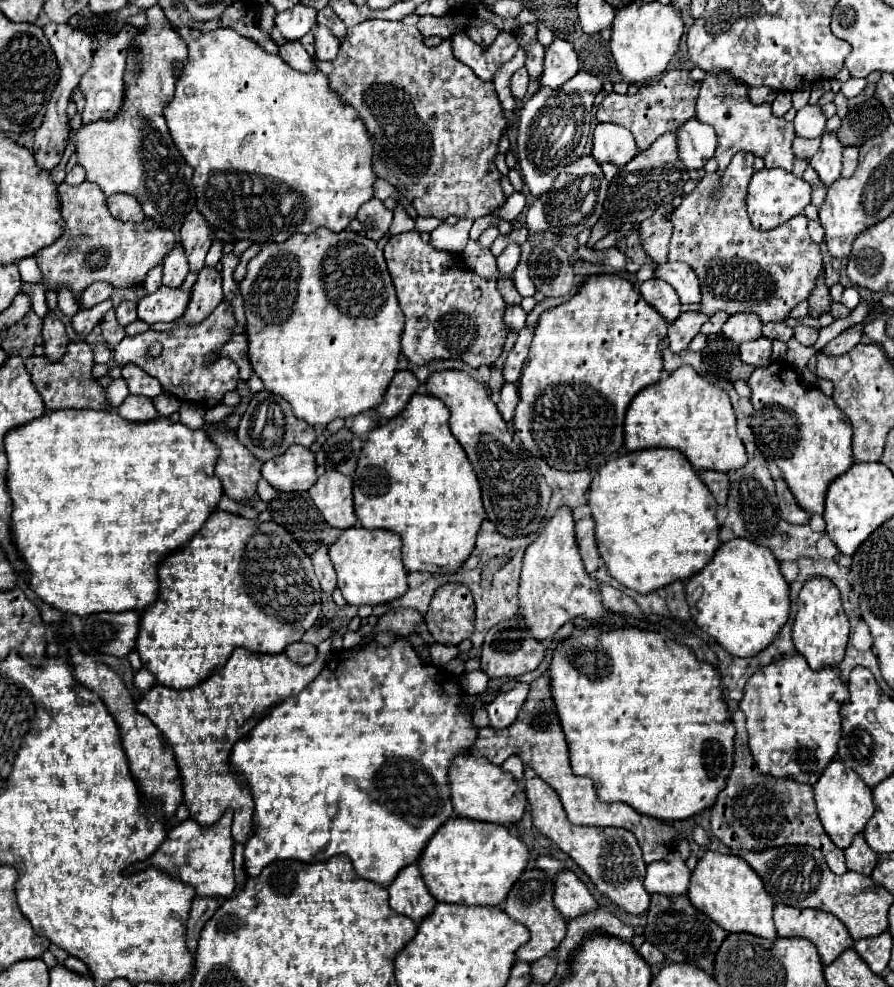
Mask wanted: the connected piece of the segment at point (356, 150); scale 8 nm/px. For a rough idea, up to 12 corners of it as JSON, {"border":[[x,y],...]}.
{"border":[[233,29],[165,107],[197,209],[345,231],[373,143],[321,73]]}

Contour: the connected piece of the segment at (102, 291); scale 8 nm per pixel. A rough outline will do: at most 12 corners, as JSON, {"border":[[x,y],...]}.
{"border":[[91,283],[79,295],[79,309],[89,309],[113,293],[107,283]]}

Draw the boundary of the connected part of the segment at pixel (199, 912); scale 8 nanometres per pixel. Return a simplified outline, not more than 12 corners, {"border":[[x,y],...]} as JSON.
{"border":[[213,897],[193,903],[187,923],[187,945],[195,953],[197,937],[219,909]]}

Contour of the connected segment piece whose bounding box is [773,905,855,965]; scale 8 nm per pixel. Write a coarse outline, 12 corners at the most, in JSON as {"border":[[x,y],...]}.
{"border":[[775,905],[779,937],[811,941],[825,965],[855,943],[827,911]]}

